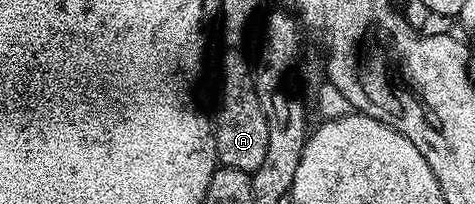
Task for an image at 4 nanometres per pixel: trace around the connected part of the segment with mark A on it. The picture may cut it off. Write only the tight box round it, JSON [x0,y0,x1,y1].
[213,51,272,173]

